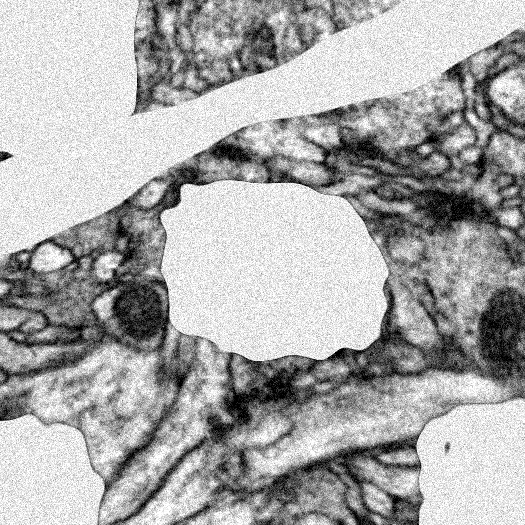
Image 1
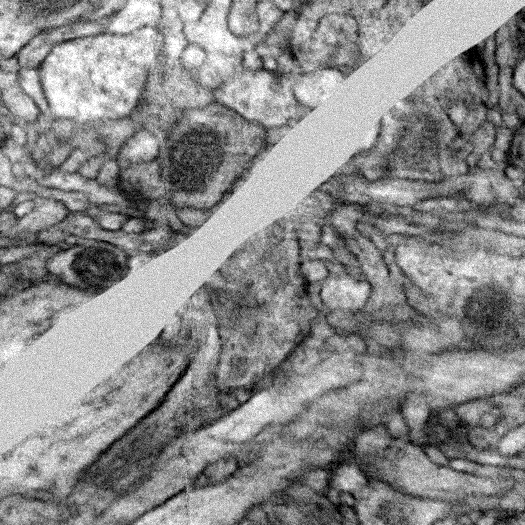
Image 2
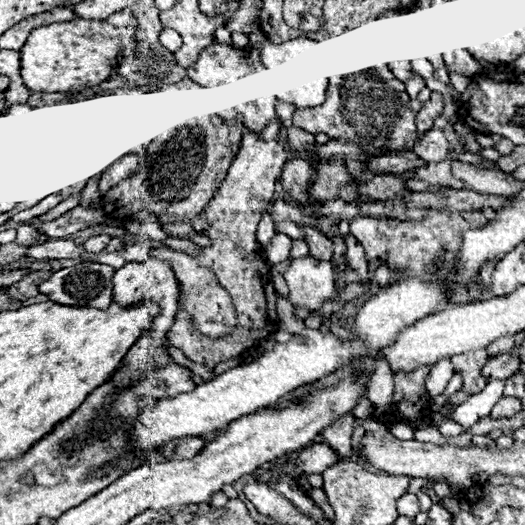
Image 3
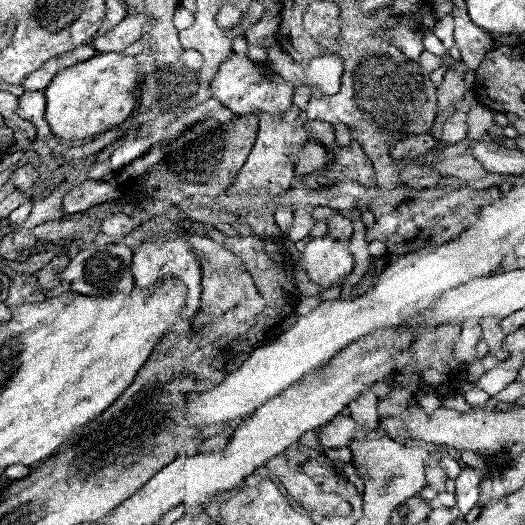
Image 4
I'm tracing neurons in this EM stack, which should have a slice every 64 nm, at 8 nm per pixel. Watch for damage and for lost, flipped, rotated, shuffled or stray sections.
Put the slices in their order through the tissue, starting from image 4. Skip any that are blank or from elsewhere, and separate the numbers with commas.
4, 3, 2, 1

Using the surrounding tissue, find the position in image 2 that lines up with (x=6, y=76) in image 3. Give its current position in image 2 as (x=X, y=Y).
(x=31, y=100)

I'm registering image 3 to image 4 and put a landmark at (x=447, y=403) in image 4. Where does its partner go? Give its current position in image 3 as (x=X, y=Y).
(x=421, y=435)

